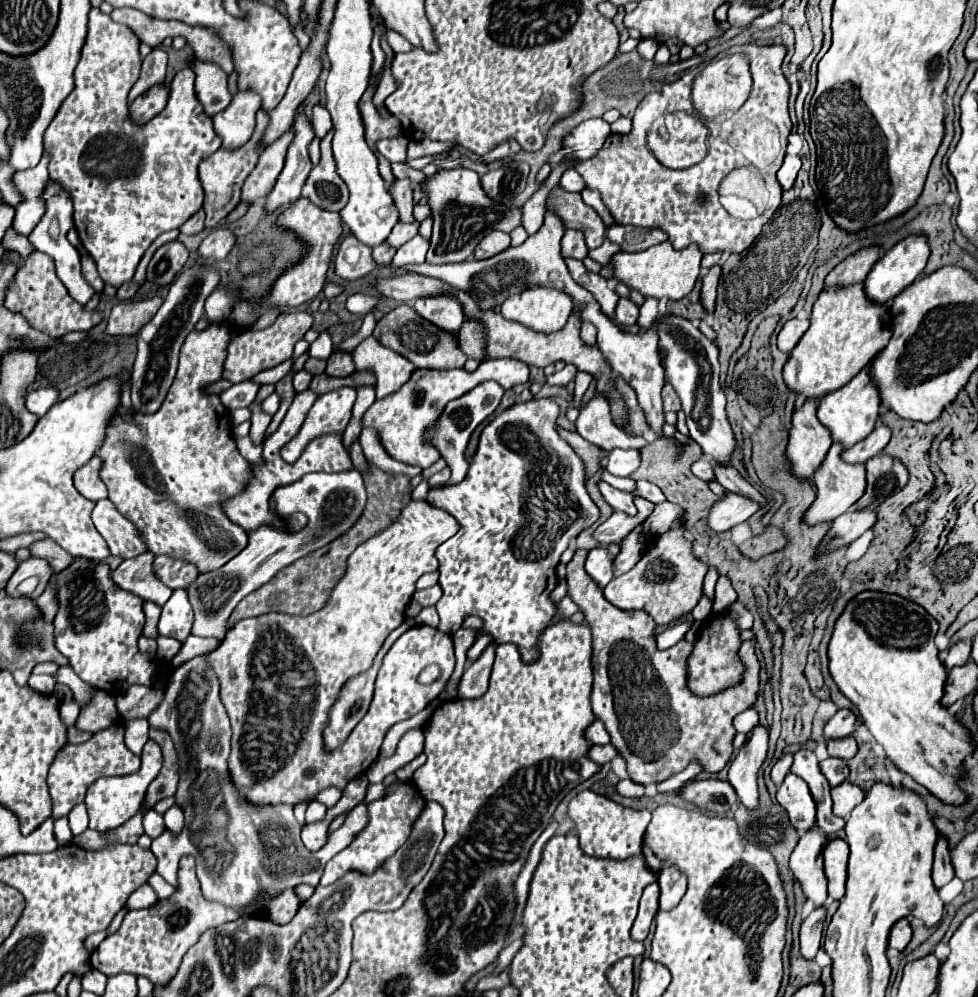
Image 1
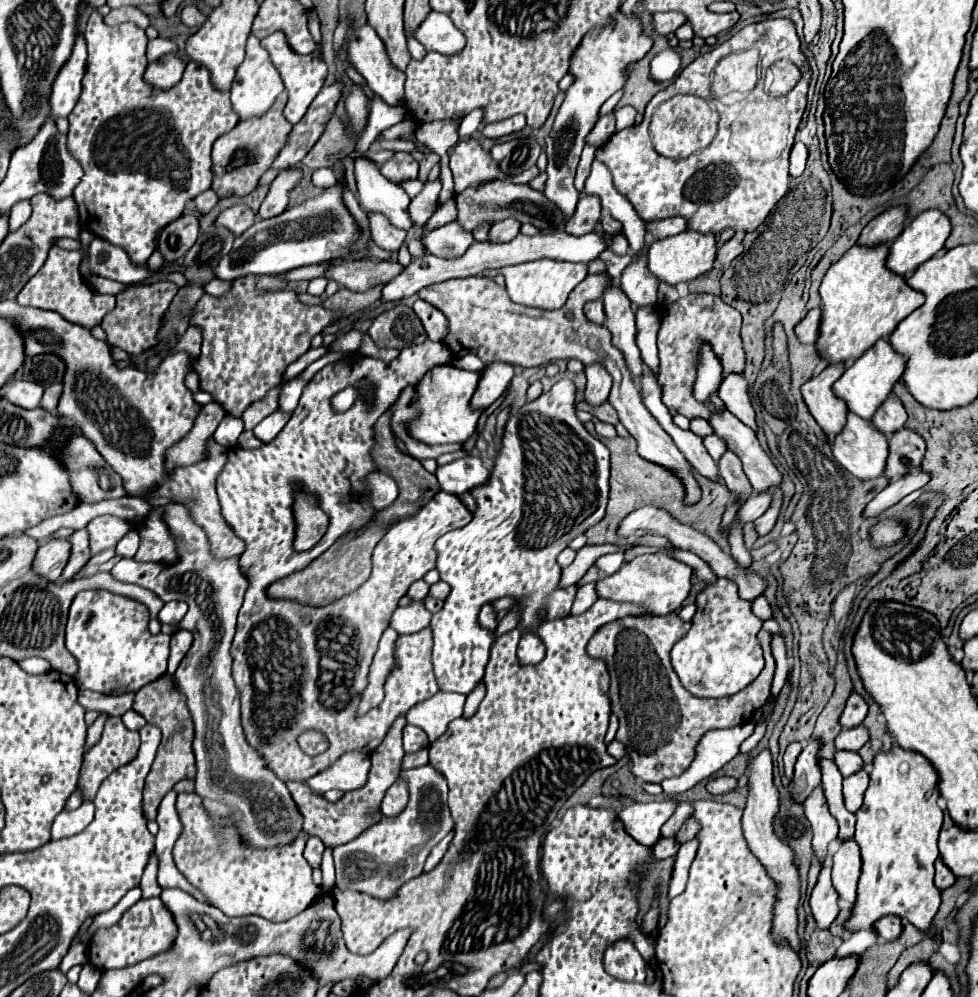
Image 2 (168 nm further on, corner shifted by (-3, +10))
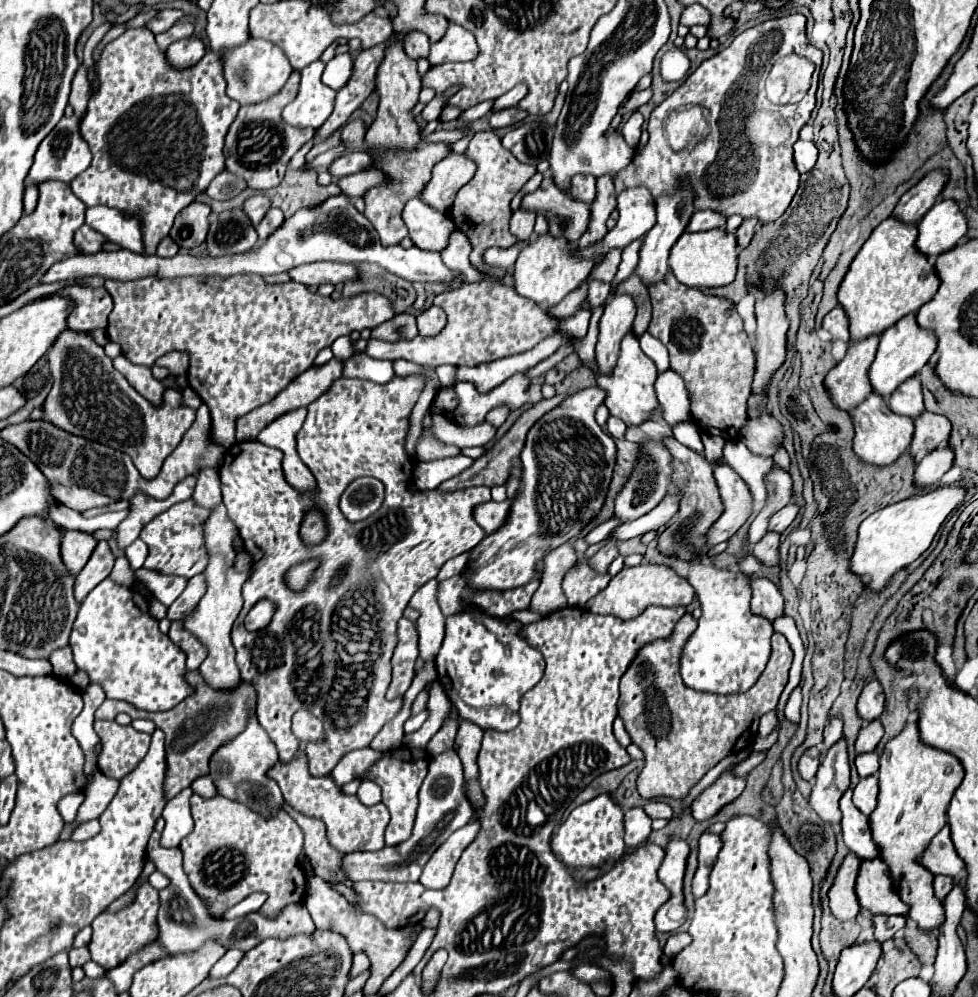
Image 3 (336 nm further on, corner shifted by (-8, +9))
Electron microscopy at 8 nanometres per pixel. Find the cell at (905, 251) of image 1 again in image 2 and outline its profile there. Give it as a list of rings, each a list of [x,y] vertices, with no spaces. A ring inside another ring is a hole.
[[[938,210],[918,214],[890,244],[886,268],[898,276],[910,276],[920,264],[942,250],[950,234],[948,218]]]

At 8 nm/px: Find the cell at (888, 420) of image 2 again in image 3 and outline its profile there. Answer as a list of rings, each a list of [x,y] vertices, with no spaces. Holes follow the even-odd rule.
[[[911,377],[909,381],[905,381],[891,397],[889,397],[889,407],[893,409],[893,413],[899,415],[907,415],[911,419],[919,417],[925,407],[923,407],[923,391],[921,391],[921,381],[917,381],[915,377]]]

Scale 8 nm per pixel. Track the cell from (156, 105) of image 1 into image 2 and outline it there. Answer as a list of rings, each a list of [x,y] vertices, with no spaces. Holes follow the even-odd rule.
[[[168,54],[162,56],[160,60],[148,64],[144,80],[158,90],[170,90],[178,84],[178,80],[182,78],[182,72],[186,68],[186,62],[182,58],[178,58],[176,54]]]

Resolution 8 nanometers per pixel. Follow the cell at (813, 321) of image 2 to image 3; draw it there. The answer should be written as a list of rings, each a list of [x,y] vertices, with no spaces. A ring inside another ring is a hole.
[[[835,307],[831,313],[825,315],[823,329],[829,331],[833,335],[833,339],[841,339],[841,341],[849,343],[849,321],[841,307]]]

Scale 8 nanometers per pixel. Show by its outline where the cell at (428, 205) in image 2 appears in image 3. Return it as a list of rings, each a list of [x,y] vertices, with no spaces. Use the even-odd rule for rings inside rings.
[[[451,153],[433,167],[433,177],[427,183],[421,199],[439,211],[449,213],[457,191],[471,181],[477,165],[465,153]]]

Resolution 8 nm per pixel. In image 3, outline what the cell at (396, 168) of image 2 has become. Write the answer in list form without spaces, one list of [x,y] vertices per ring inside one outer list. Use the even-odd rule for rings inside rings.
[[[393,43],[387,49],[385,59],[377,71],[377,93],[381,97],[381,103],[365,137],[369,147],[377,149],[379,145],[379,147],[413,149],[415,145],[419,145],[419,127],[411,113],[411,109],[419,101],[419,91],[421,91],[421,77],[417,73],[417,63],[405,55],[401,43]]]

